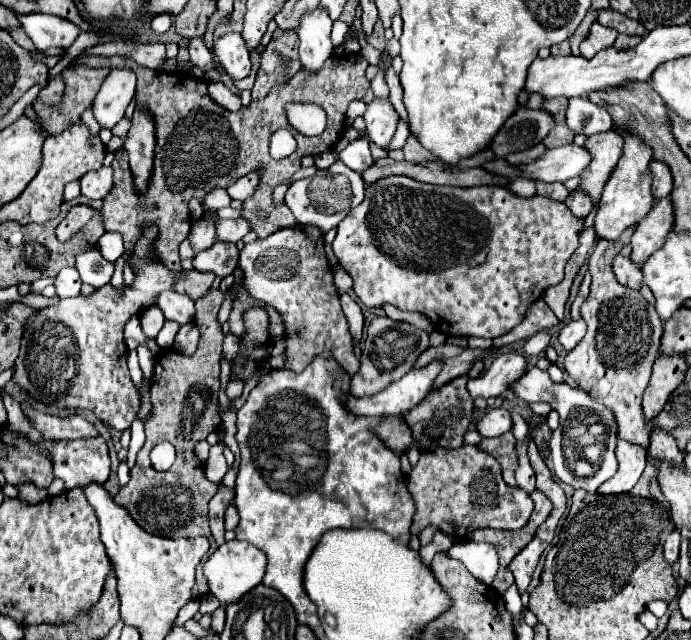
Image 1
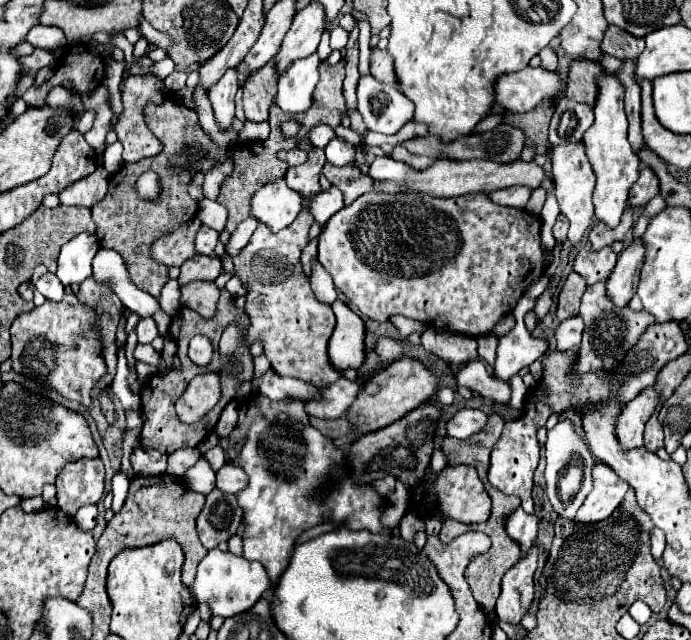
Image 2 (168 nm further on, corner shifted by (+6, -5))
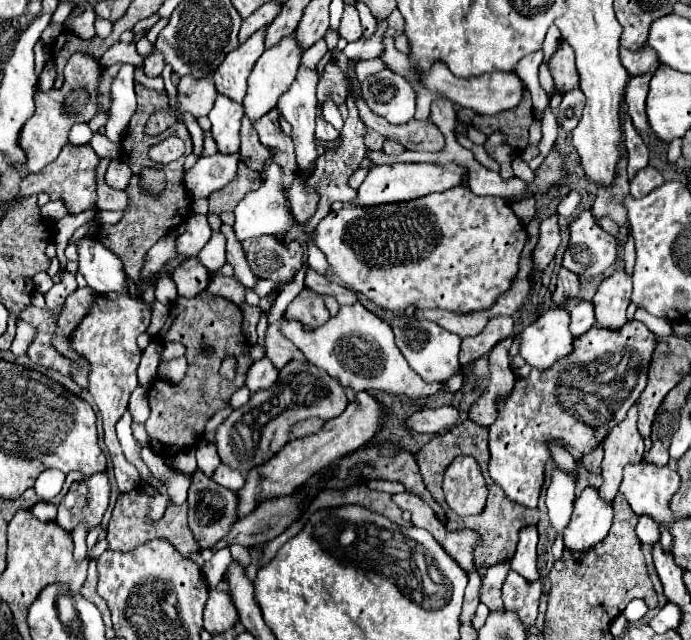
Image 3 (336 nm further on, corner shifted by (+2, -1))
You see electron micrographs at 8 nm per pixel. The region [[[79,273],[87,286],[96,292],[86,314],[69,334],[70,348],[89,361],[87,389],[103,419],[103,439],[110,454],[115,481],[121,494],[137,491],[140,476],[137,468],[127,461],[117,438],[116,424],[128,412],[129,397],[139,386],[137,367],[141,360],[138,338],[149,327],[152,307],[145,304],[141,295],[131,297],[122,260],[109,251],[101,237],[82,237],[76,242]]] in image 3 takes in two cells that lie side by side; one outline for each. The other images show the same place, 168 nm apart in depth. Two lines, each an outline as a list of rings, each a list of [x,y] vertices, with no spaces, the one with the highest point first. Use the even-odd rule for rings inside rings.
[[[82,237],[76,242],[79,273],[87,286],[98,293],[129,292],[122,260],[109,251],[101,237]]]
[[[98,293],[90,302],[86,314],[78,322],[77,327],[69,334],[70,348],[83,359],[89,361],[87,389],[92,395],[96,407],[103,419],[103,439],[110,454],[115,472],[115,481],[121,494],[137,491],[140,476],[137,468],[127,461],[124,451],[117,438],[116,424],[128,412],[129,397],[139,386],[137,367],[141,360],[138,338],[149,327],[152,307],[138,294],[131,297],[131,293]]]

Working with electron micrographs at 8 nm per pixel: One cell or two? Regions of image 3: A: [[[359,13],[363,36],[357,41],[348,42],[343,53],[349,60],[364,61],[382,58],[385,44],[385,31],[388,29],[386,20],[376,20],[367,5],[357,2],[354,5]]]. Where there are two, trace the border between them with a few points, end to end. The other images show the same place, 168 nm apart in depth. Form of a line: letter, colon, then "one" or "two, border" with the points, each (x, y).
A: two, border (376, 20), (373, 31), (368, 36), (361, 36)

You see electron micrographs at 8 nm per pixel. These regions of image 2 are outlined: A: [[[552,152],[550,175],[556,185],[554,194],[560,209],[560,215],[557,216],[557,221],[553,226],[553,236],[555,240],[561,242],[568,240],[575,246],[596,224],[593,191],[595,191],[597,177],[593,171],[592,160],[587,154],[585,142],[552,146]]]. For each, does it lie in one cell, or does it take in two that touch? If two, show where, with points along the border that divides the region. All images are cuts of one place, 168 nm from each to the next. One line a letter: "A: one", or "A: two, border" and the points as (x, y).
A: two, border (560, 214), (568, 220), (568, 239)

